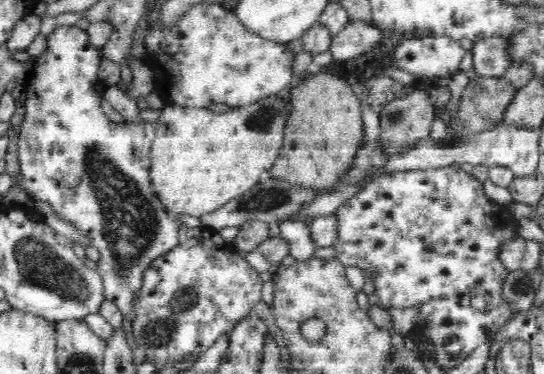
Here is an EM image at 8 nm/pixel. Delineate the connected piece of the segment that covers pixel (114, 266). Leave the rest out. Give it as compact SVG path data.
M85 26L73 28L56 27L47 39L48 49L46 50L46 53L35 59L37 70L35 70L33 78L29 78L29 80L23 84L26 87L26 101L24 106L26 115L24 116L24 121L20 126L19 135L17 136L18 166L23 173L23 186L31 199L38 198L39 200L48 202L63 218L65 218L65 220L67 220L67 222L71 222L71 224L75 224L79 230L89 233L95 248L97 248L100 254L96 272L102 279L106 302L110 301L122 314L126 314L132 318L132 315L129 315L129 312L132 310L135 294L138 294L138 291L141 289L142 275L145 273L145 270L147 270L147 266L149 266L156 258L171 252L171 250L179 244L180 223L173 221L173 217L169 217L169 213L165 213L165 209L161 207L159 199L155 197L153 187L151 187L151 183L149 182L151 170L150 154L153 139L157 134L156 123L115 123L103 113L100 107L99 98L101 97L104 85L98 79L99 62L101 62L101 59L103 58L102 49L91 43Z

